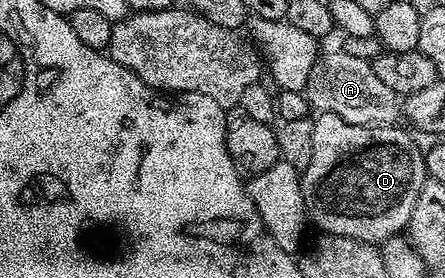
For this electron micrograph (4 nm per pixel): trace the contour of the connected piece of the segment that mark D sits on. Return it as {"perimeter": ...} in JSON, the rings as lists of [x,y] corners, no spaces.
{"perimeter":[[[317,113],[314,118],[314,132],[312,133],[312,147],[314,156],[310,156],[310,164],[302,171],[300,176],[300,187],[304,203],[308,209],[308,216],[313,227],[317,226],[320,232],[324,234],[337,234],[338,236],[350,236],[359,242],[371,242],[379,244],[385,242],[387,238],[395,238],[407,227],[410,220],[410,214],[414,210],[415,201],[418,200],[418,194],[428,178],[428,173],[424,167],[424,150],[416,147],[416,142],[407,134],[407,129],[400,130],[399,125],[395,126],[363,126],[362,124],[350,124],[342,120],[342,116],[333,114]]]}

